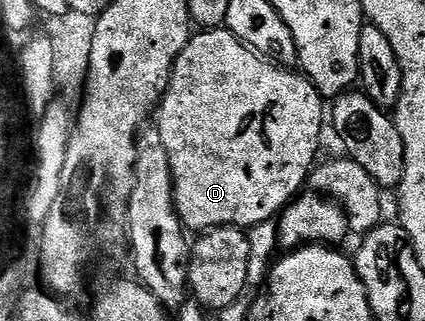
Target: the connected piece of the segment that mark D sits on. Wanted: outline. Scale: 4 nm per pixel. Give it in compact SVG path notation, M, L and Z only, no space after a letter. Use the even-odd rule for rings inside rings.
M223 27L198 31L191 36L190 42L180 51L170 73L170 81L166 84L166 92L162 94L160 108L156 113L156 128L160 131L160 139L164 139L164 151L168 151L168 163L172 167L174 180L174 212L182 220L187 230L205 231L221 225L235 225L238 229L250 230L253 225L277 218L282 210L303 192L308 178L319 160L318 144L322 141L322 105L324 98L316 91L316 87L301 72L290 67L283 67L249 49L236 35Z

